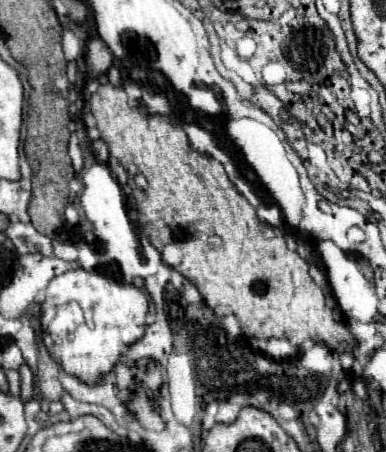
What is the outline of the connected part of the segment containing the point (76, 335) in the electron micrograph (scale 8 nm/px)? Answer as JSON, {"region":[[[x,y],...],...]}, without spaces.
{"region":[[[83,268],[69,270],[55,276],[45,288],[41,304],[43,344],[67,374],[95,382],[99,376],[113,370],[129,342],[143,336],[145,316],[147,296],[143,290]]]}

